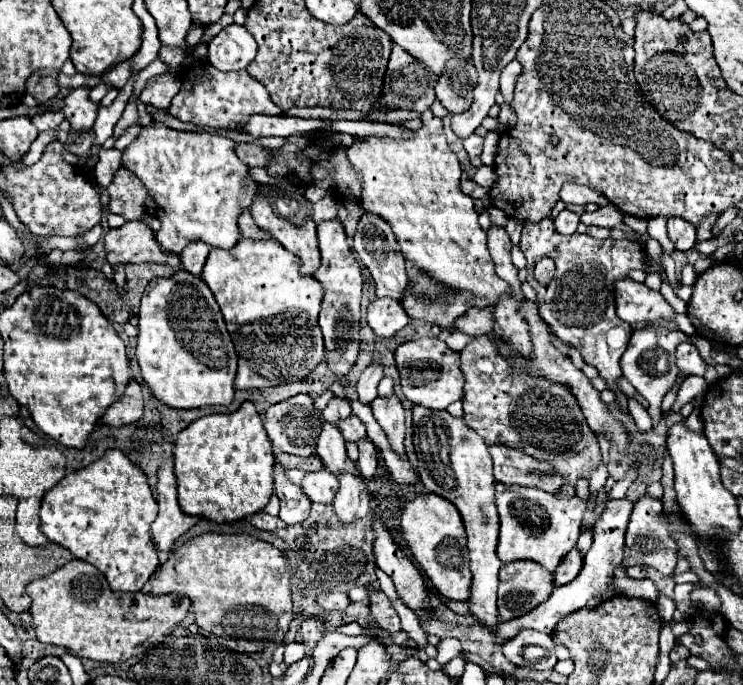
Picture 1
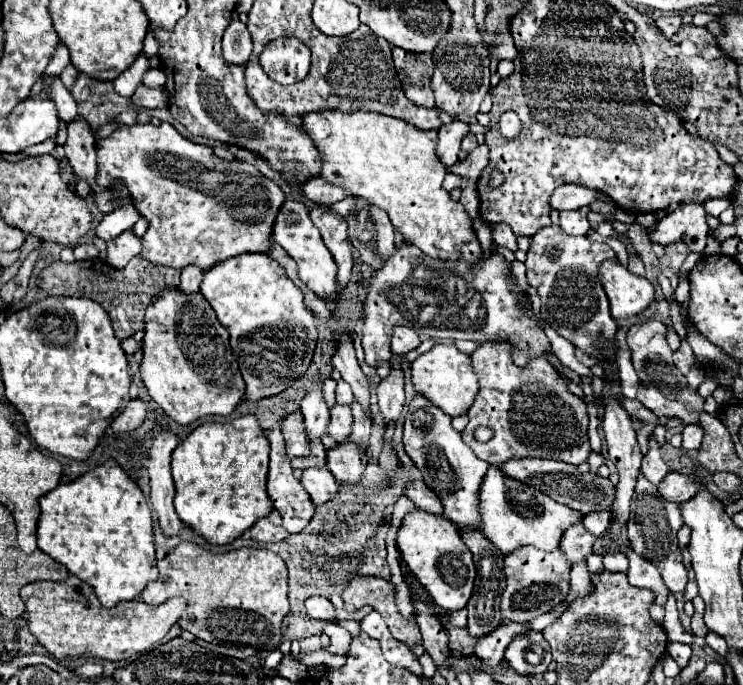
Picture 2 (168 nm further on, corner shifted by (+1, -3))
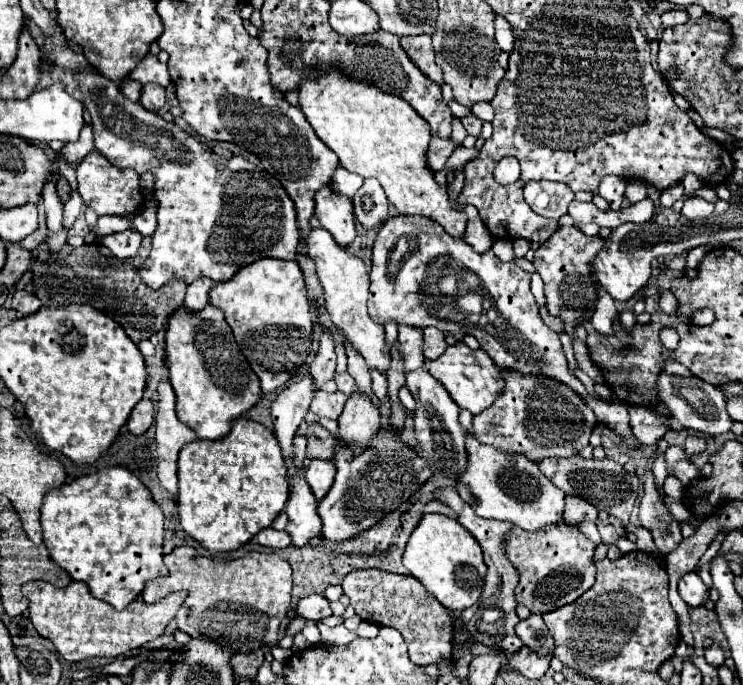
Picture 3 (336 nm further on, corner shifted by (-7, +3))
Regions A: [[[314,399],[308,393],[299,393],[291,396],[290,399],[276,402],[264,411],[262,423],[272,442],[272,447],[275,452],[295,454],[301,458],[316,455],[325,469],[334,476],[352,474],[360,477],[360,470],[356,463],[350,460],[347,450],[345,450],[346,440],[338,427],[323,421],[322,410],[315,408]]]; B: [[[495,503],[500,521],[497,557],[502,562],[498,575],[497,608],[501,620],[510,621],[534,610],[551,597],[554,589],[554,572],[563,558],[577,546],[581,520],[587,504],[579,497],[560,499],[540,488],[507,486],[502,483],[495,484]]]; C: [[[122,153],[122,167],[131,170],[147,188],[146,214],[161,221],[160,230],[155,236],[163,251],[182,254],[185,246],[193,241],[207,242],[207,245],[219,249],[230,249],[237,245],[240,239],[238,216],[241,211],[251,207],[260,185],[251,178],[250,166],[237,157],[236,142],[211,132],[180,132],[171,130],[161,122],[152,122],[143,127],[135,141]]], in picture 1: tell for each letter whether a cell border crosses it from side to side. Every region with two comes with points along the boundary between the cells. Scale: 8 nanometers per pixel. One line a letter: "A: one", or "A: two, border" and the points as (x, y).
A: two, border (324, 422), (315, 443), (316, 454)
B: two, border (502, 565), (509, 564), (512, 561), (529, 560), (537, 562), (553, 575)
C: one

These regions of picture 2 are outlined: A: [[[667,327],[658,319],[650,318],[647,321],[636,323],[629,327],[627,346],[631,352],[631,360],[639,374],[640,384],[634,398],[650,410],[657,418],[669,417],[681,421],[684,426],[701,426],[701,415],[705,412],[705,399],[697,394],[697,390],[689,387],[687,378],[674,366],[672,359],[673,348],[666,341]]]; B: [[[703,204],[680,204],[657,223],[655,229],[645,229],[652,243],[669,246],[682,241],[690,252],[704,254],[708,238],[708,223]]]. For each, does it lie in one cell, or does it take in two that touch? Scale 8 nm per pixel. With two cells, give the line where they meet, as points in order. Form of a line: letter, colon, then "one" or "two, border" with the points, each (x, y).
A: one
B: one

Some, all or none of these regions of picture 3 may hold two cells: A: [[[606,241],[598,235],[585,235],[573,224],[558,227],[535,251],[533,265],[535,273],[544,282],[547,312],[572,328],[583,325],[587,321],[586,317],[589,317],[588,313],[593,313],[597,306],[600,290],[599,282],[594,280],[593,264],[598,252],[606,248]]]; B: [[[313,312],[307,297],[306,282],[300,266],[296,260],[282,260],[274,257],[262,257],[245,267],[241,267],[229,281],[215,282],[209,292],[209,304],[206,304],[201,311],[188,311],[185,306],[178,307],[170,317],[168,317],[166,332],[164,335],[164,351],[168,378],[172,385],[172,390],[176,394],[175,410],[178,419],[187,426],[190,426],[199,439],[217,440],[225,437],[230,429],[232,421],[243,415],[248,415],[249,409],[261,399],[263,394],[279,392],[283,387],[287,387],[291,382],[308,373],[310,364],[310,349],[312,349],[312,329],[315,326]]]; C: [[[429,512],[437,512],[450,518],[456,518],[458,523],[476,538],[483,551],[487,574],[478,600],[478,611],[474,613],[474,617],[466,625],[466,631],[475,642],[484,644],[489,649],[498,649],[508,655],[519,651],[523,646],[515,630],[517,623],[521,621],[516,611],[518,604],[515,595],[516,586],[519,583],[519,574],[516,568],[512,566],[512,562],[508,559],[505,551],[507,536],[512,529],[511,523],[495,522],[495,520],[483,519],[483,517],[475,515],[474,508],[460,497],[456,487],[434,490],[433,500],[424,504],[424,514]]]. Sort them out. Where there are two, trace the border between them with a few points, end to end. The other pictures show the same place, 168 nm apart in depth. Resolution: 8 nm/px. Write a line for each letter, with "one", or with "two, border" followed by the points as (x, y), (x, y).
A: one
B: two, border (208, 304), (217, 306), (223, 312), (225, 322), (255, 373), (263, 393)
C: two, border (433, 500), (437, 500), (447, 506), (456, 517)

